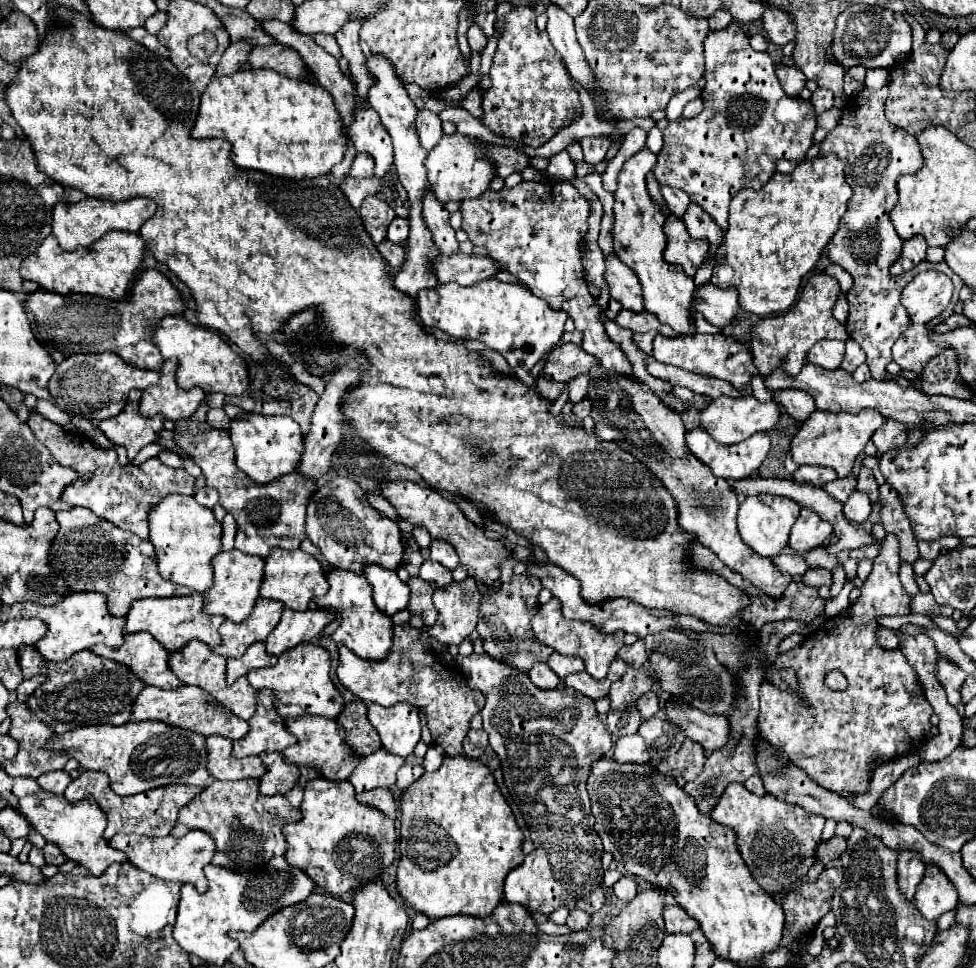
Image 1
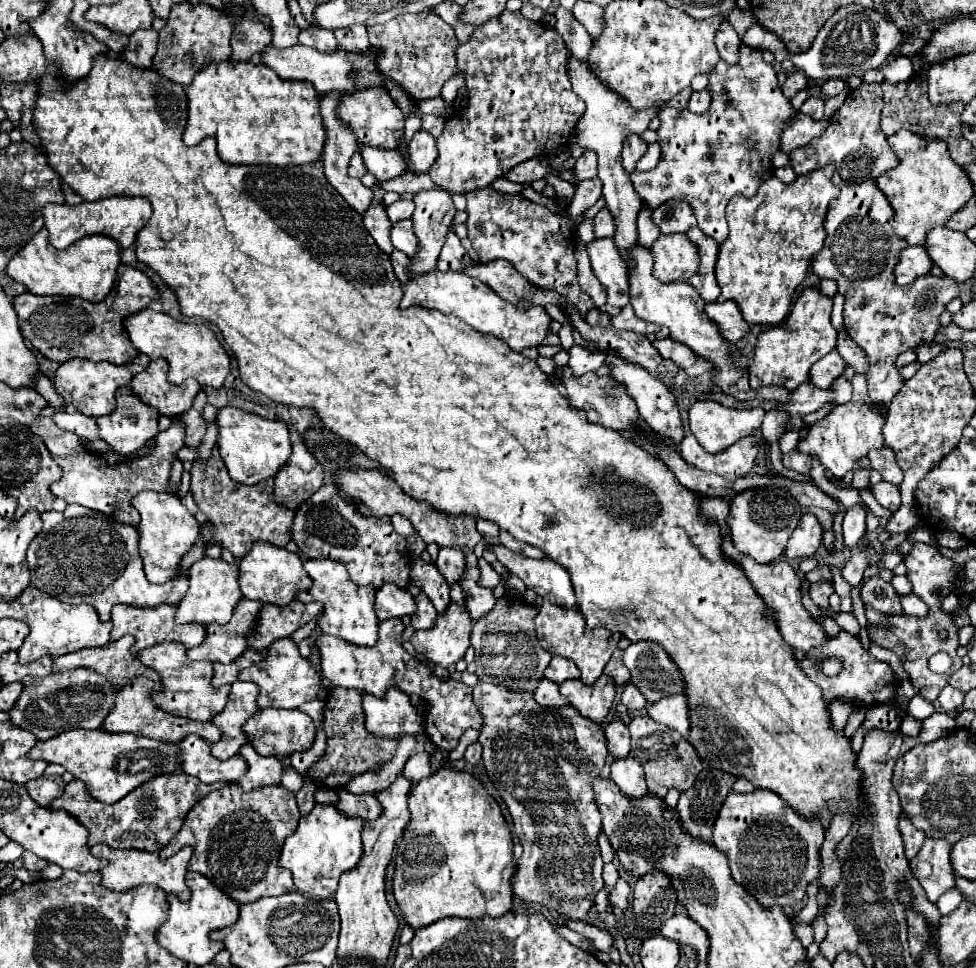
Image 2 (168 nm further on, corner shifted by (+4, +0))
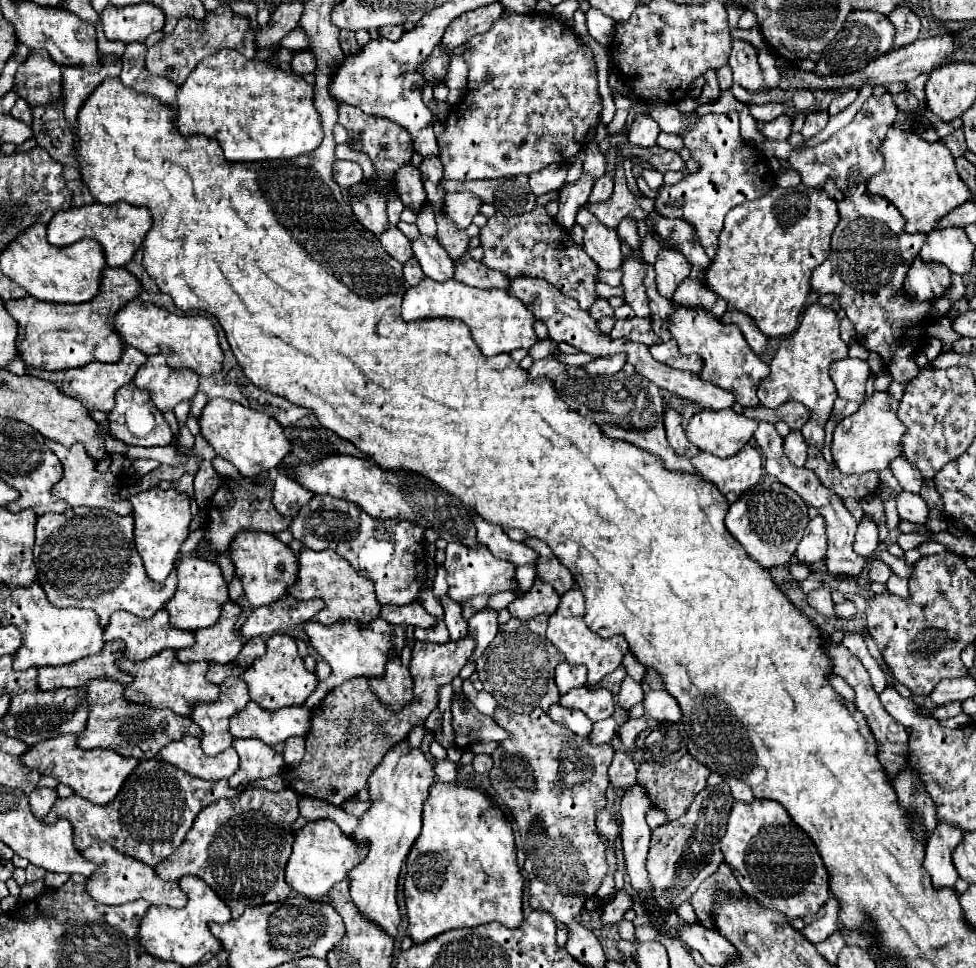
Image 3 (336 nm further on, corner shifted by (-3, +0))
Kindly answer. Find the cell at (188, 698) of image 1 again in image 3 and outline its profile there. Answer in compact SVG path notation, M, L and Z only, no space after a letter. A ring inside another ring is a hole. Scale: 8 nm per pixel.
M97 679L85 685L91 695L91 709L85 733L79 737L81 749L113 749L125 757L153 759L167 743L177 741L185 735L203 737L201 727L189 719L181 717L169 709L143 709L141 705L125 699L125 685L113 679Z

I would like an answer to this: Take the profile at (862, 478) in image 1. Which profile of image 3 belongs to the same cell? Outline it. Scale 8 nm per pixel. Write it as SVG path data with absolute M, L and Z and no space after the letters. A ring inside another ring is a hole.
M901 491L901 493L897 493L895 503L897 503L901 519L907 519L907 521L917 523L917 525L925 525L929 507L927 507L927 503L917 493Z

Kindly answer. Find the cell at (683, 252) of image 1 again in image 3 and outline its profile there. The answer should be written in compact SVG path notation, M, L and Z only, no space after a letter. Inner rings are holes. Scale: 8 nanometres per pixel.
M667 247L659 251L657 263L653 267L657 273L657 291L667 299L673 297L677 285L691 273L685 255L677 249L667 249Z

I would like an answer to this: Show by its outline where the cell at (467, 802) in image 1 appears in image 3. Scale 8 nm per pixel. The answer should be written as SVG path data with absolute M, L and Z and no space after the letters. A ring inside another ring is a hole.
M433 783L423 803L423 831L413 843L405 863L405 905L409 917L409 937L423 943L443 931L457 927L475 927L483 923L503 923L515 929L523 921L523 885L525 879L517 869L517 849L511 821L491 803L491 799L463 783Z

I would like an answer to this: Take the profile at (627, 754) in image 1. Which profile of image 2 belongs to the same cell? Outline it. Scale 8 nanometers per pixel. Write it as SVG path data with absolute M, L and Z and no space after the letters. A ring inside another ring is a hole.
M634 757L612 763L612 781L628 799L640 799L648 793L642 765Z

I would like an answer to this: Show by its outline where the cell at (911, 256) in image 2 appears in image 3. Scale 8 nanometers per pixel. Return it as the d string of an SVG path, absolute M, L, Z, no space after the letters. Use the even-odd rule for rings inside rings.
M915 257L905 277L903 289L911 299L919 299L919 301L939 299L945 293L945 289L951 285L949 275L951 271L945 269L945 265L925 263L921 257Z

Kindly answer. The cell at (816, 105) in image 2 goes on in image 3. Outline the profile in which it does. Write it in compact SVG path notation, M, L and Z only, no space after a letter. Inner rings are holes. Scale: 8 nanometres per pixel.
M815 109L815 111L809 111L807 113L807 119L805 119L805 125L801 129L801 133L809 139L813 135L817 135L829 121L829 113L825 109Z

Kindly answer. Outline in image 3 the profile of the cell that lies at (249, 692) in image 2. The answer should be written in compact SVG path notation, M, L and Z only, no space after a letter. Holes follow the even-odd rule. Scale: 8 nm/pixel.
M227 677L221 683L221 699L213 705L195 705L193 721L203 729L201 747L207 755L219 755L233 745L233 735L229 733L229 721L235 713L249 705L249 689L239 677Z

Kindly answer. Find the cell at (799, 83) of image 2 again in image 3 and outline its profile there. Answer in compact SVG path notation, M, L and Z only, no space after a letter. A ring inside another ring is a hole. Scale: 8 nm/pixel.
M795 89L793 91L793 105L795 107L811 109L813 103L815 103L815 97L813 97L813 93L809 89Z

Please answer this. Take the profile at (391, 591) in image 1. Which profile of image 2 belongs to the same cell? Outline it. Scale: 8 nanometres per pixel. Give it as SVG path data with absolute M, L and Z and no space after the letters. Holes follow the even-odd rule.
M384 583L382 589L376 591L374 609L380 621L390 617L406 617L416 613L416 601L406 589L400 589L392 583Z

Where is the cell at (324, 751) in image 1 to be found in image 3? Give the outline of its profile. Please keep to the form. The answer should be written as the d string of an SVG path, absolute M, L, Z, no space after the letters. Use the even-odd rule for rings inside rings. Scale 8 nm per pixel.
M249 703L241 713L233 715L229 731L237 739L259 739L265 745L285 743L289 737L305 737L311 727L311 709L289 707L277 709L277 713L269 713L259 705Z

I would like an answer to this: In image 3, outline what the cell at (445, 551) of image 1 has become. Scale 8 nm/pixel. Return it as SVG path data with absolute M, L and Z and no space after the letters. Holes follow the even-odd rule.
M449 543L447 549L447 559L445 559L445 569L447 569L447 583L449 583L449 597L453 597L453 601L461 603L463 599L469 599L473 595L483 595L483 593L497 593L497 591L507 591L515 587L515 565L509 561L501 561L495 559L489 553L489 549L485 549L483 545L477 547L465 547L461 543Z

